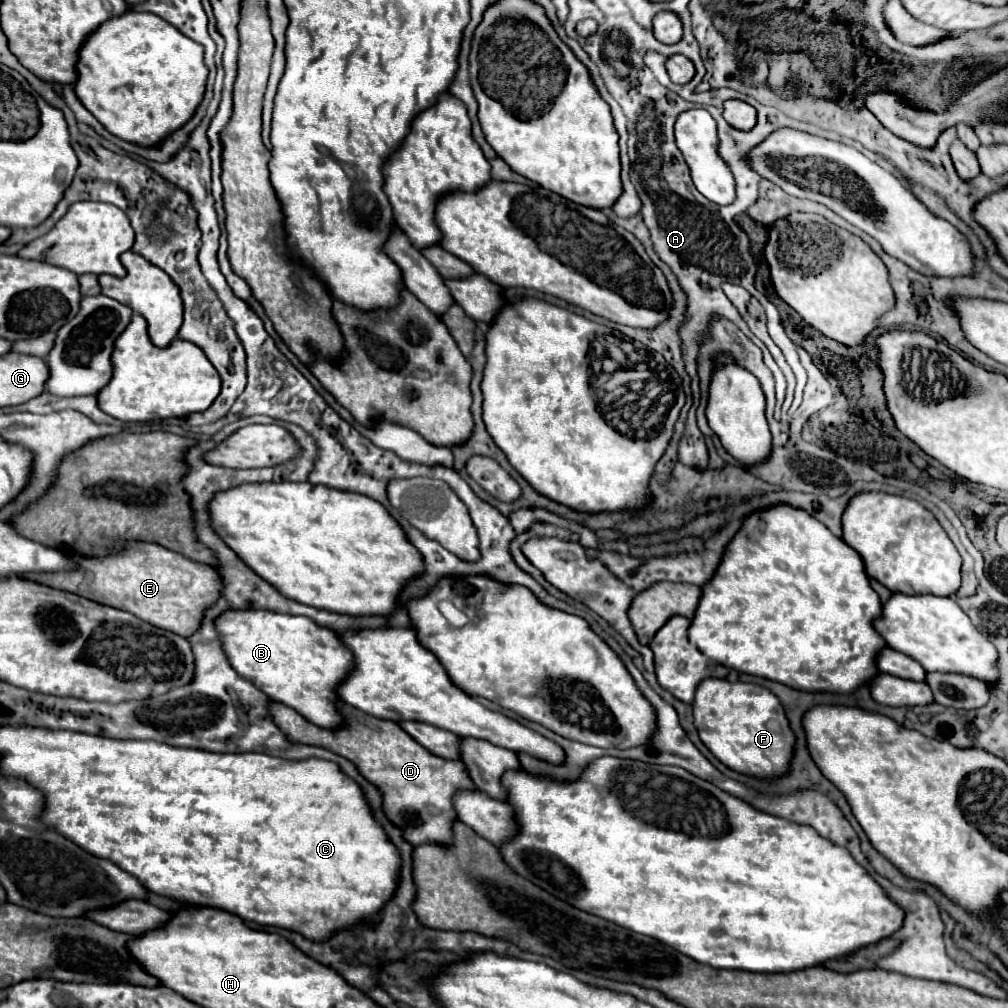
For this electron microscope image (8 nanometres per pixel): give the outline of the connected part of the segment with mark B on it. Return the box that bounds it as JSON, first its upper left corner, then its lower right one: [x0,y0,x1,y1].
[214,609,352,729]

